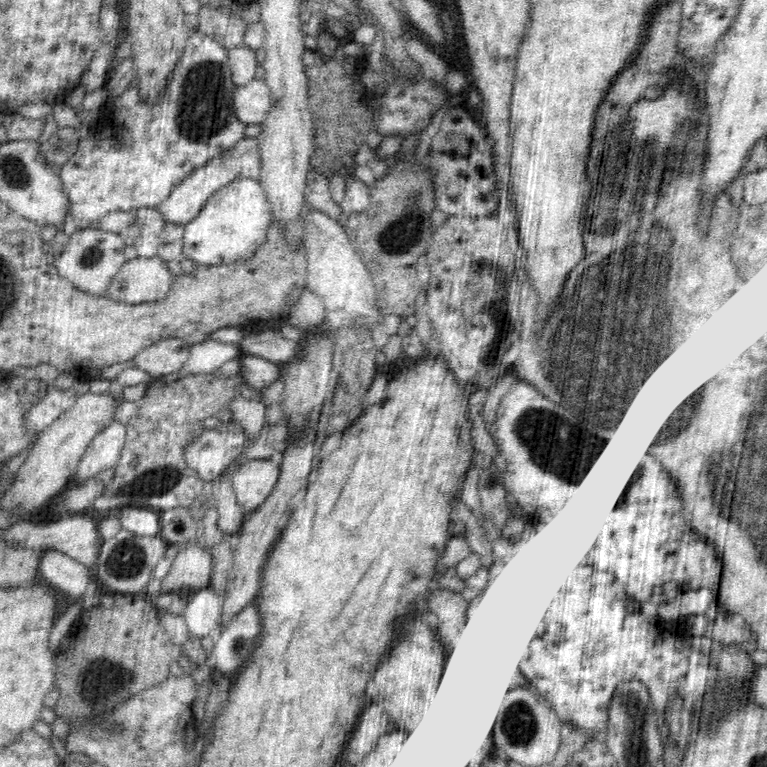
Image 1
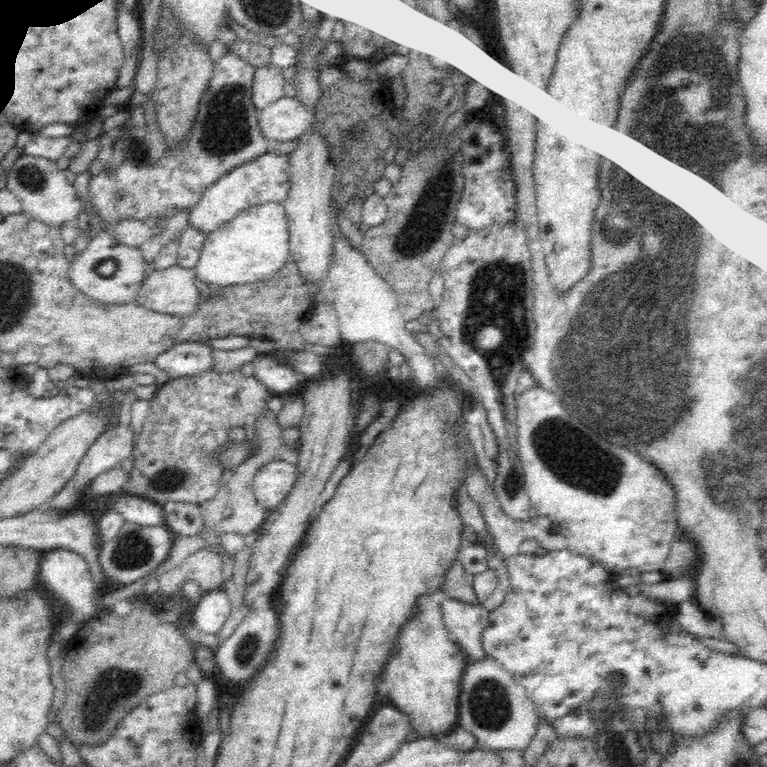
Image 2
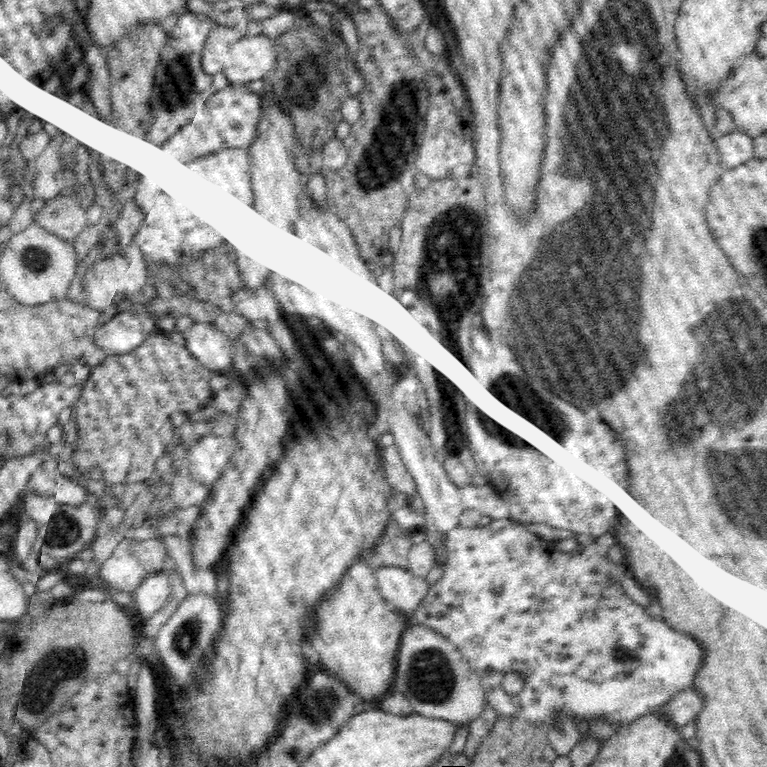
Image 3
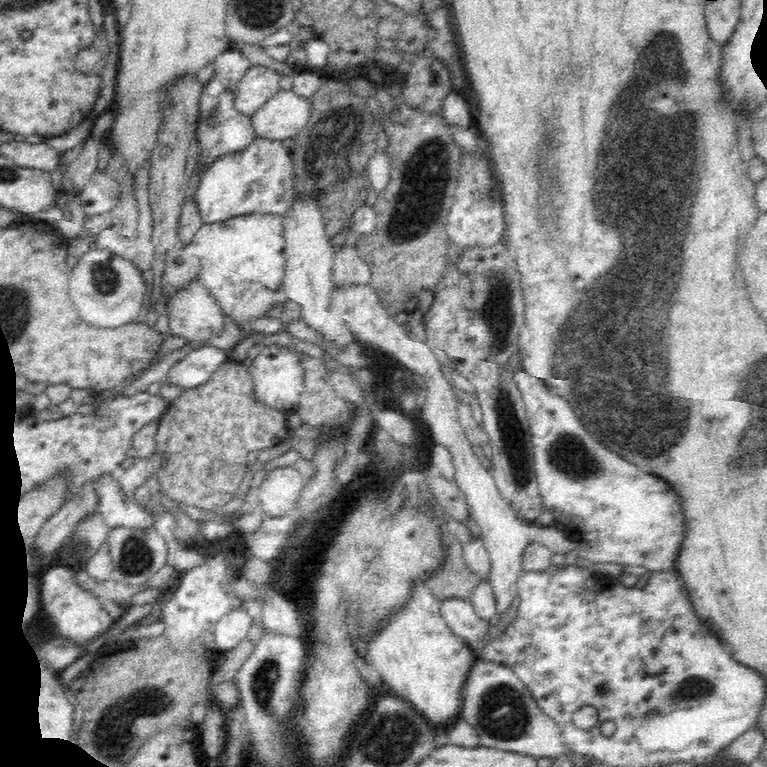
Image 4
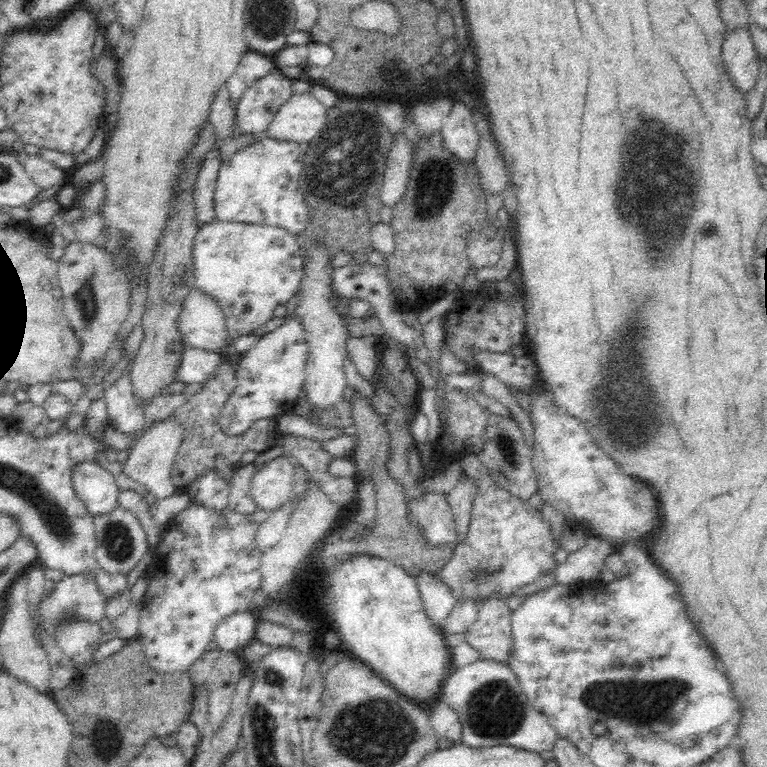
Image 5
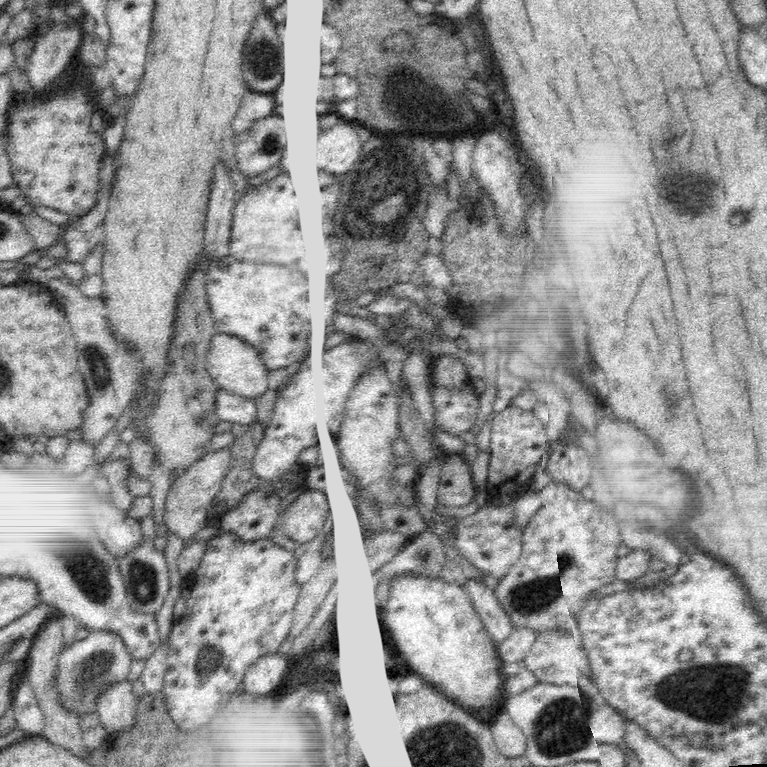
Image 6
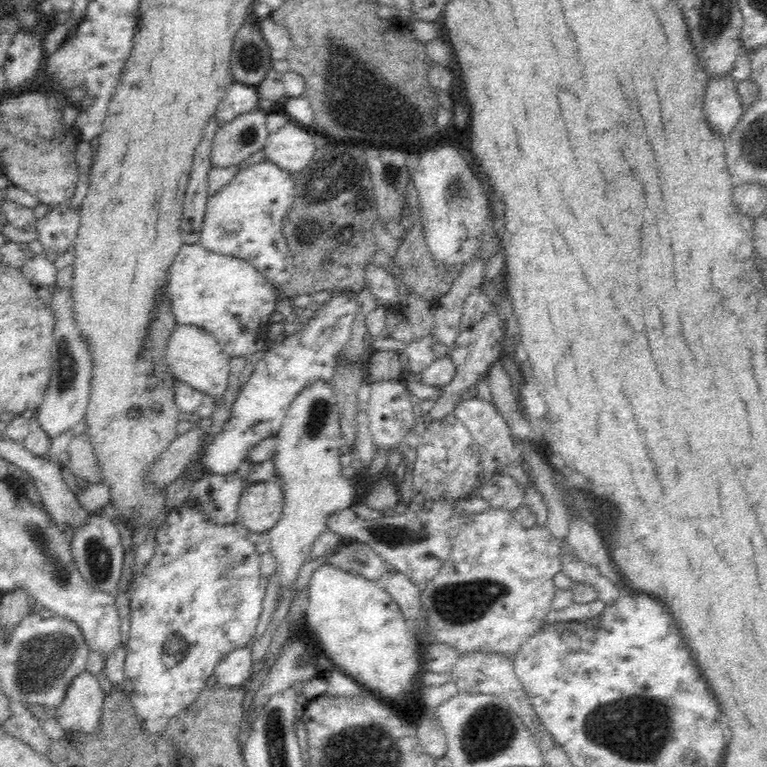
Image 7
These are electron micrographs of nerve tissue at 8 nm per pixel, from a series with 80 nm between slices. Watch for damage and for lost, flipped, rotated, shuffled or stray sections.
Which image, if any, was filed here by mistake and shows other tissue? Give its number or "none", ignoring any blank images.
none

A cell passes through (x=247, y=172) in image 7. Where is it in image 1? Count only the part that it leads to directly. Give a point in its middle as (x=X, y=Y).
(x=244, y=161)

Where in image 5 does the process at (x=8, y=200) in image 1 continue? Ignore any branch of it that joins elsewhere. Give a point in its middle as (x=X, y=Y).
(x=2, y=181)

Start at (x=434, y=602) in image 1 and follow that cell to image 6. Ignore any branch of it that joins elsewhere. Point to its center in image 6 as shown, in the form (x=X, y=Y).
(x=496, y=623)

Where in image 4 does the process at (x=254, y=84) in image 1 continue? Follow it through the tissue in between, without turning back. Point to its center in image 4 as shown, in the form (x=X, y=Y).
(x=285, y=116)

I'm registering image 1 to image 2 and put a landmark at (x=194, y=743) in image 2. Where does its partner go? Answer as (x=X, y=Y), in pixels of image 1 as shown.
(x=192, y=744)

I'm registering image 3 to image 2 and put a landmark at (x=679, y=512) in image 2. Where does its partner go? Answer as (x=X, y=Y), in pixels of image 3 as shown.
(x=630, y=464)

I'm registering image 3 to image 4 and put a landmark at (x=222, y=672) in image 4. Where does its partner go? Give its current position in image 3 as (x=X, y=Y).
(x=148, y=639)

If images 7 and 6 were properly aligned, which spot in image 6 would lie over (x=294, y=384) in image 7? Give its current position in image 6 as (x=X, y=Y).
(x=349, y=388)

